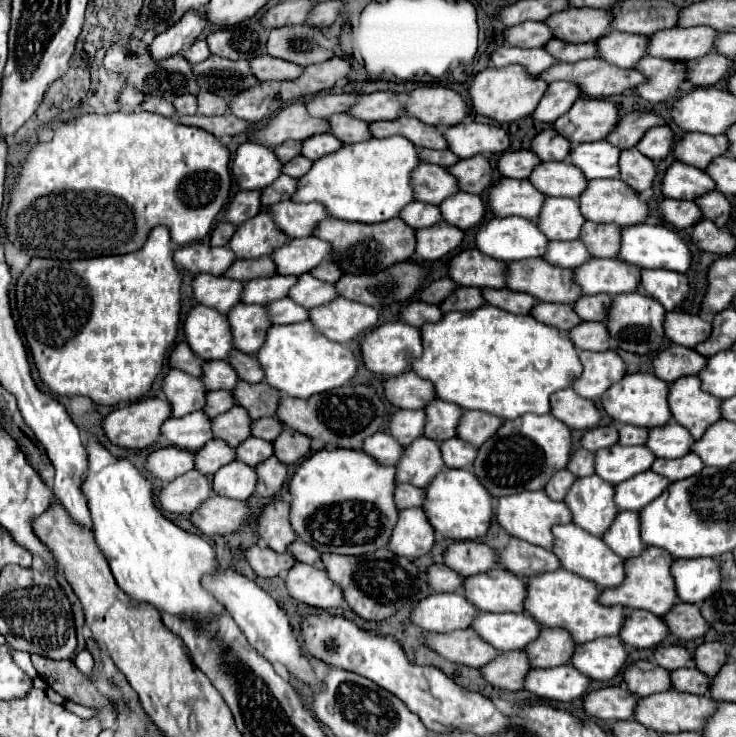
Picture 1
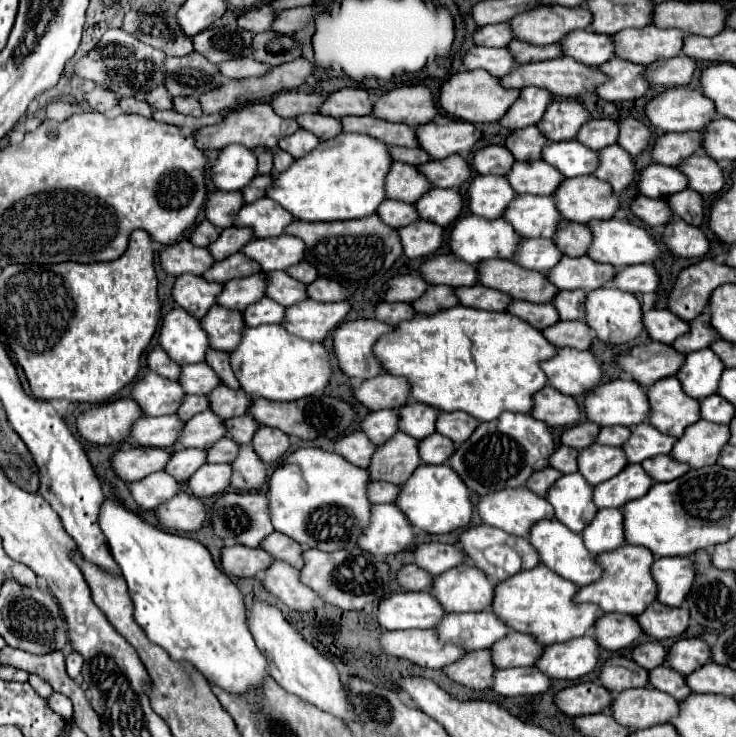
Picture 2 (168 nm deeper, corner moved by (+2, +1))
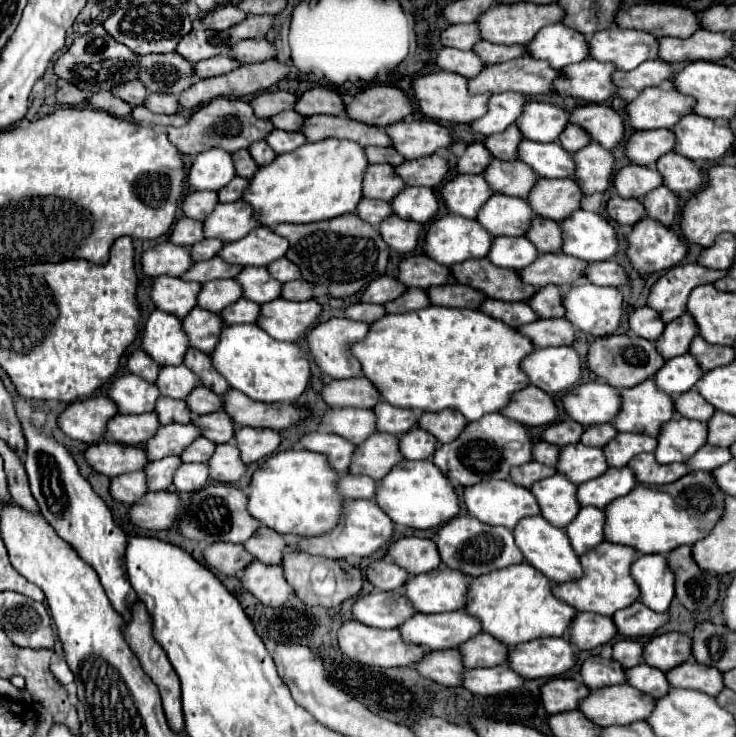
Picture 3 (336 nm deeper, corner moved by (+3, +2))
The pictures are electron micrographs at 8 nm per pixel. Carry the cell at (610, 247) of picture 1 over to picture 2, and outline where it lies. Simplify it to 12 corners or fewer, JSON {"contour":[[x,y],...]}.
{"contour":[[563,219],[555,243],[567,257],[585,255],[589,227]]}

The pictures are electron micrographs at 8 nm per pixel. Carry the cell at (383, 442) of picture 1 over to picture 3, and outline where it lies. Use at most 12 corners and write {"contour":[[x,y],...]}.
{"contour":[[310,432],[300,444],[326,454],[332,468],[348,472],[352,442],[332,432]]}

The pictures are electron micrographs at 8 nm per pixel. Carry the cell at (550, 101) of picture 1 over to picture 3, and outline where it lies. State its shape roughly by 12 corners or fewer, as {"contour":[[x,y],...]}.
{"contour":[[516,92],[494,94],[490,112],[472,122],[484,136],[504,132],[528,100]]}

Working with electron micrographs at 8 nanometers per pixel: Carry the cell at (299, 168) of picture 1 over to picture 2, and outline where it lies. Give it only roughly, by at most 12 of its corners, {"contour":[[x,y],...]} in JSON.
{"contour":[[275,149],[273,167],[277,173],[285,171],[293,161],[291,155]]}

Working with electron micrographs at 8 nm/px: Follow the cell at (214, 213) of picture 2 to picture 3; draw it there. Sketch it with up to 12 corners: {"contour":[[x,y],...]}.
{"contour":[[192,192],[184,216],[204,222],[218,204],[218,192]]}

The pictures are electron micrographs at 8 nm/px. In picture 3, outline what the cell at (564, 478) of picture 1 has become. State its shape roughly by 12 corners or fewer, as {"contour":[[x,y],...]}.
{"contour":[[540,462],[520,466],[510,476],[518,486],[552,476],[556,470]]}

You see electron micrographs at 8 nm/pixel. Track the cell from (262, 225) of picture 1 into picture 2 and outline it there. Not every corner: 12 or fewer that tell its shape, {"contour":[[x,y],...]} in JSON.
{"contour":[[227,227],[207,249],[221,261],[247,245],[249,229]]}

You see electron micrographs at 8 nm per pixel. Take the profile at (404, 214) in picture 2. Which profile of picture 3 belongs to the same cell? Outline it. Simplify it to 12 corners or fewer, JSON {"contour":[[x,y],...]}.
{"contour":[[362,198],[358,216],[374,226],[392,216],[390,202]]}

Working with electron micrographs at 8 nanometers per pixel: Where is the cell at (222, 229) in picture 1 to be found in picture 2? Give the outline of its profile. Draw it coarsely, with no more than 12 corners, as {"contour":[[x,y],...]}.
{"contour":[[207,221],[191,229],[189,241],[209,247],[217,239],[217,229]]}

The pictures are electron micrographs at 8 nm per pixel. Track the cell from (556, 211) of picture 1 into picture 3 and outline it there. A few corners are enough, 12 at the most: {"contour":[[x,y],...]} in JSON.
{"contour":[[494,194],[478,222],[496,236],[526,236],[536,212]]}

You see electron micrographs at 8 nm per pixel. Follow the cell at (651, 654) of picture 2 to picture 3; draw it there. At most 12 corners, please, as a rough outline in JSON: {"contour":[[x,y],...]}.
{"contour":[[638,640],[614,644],[614,660],[624,668],[642,664],[644,646]]}

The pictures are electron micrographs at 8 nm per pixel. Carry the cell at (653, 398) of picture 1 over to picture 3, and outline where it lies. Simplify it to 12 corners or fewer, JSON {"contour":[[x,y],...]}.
{"contour":[[606,382],[576,386],[562,398],[582,426],[612,422],[622,406]]}

